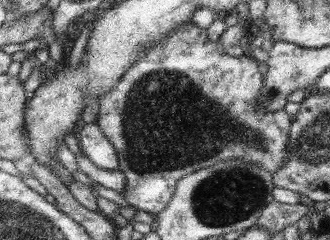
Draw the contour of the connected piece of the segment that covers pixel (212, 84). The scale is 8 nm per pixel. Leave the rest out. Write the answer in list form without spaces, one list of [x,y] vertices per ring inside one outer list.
[[[185,23],[148,46],[139,61],[130,64],[116,87],[98,98],[96,124],[119,155],[119,170],[126,176],[127,188],[122,191],[125,200],[133,208],[155,215],[166,209],[177,191],[178,181],[186,175],[230,159],[254,163],[275,173],[288,154],[292,117],[285,110],[256,109],[262,84],[262,71],[258,73],[253,57],[228,55],[219,41],[210,40],[207,29],[196,24]]]

